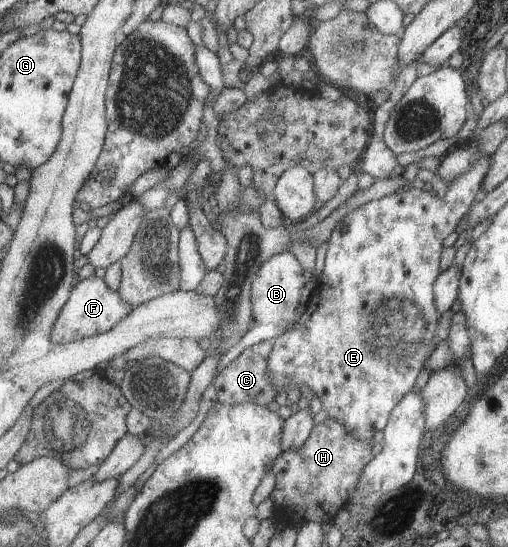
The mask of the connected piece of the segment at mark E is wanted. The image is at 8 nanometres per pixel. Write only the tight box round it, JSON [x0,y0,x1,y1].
[268,154,492,441]

